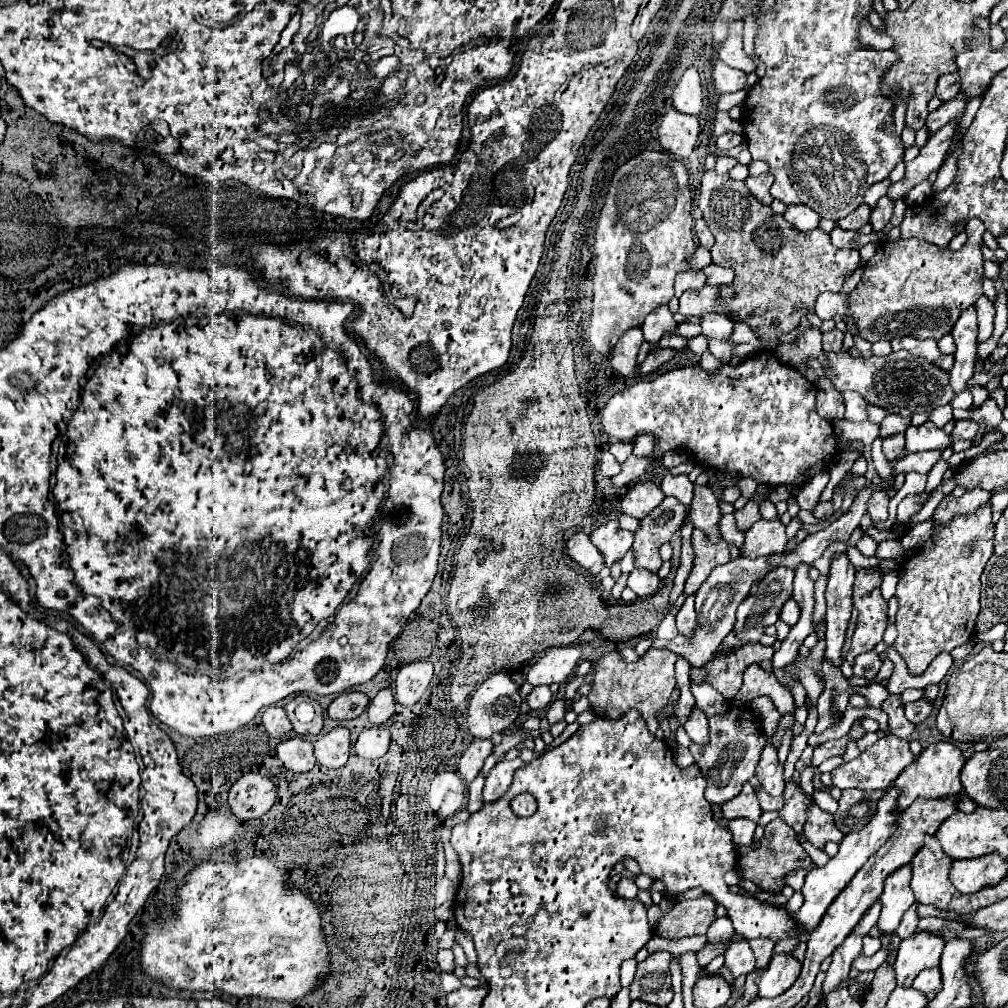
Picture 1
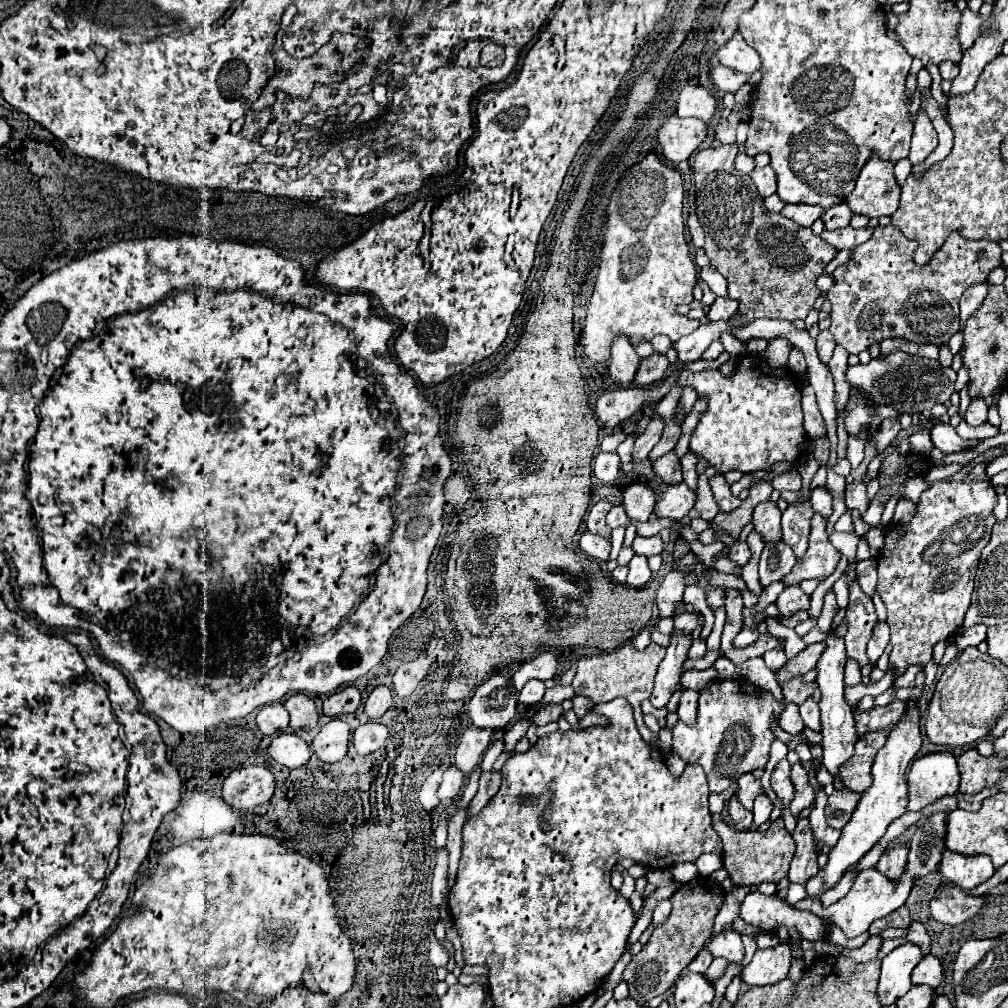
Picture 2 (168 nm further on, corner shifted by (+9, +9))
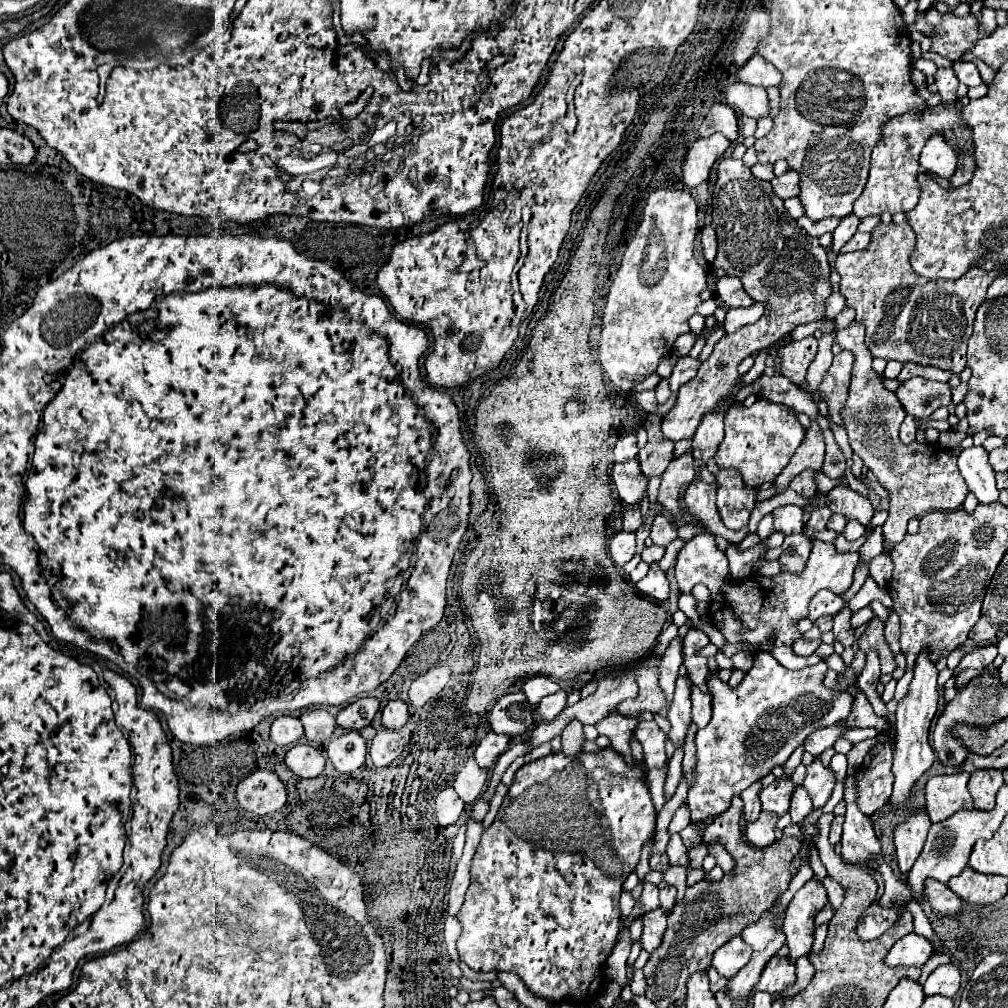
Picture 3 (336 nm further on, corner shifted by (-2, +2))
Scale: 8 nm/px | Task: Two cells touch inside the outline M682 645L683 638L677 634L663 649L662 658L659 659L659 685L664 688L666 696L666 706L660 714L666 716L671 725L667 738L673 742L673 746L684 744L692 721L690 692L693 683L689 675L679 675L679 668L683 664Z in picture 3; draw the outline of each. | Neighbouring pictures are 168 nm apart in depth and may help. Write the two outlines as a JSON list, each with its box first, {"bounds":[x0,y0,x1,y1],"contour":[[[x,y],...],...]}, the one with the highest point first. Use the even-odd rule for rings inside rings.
[{"bounds":[659,634,683,716],"contour":[[[677,634],[669,642],[667,648],[663,649],[662,658],[659,659],[659,685],[664,688],[666,696],[666,706],[660,711],[662,716],[667,714],[667,708],[669,708],[672,701],[676,679],[679,676],[679,668],[683,664],[682,645],[683,638],[680,637],[680,634]]]},{"bounds":[666,675,692,746],"contour":[[[679,675],[676,679],[672,701],[666,714],[666,719],[671,725],[671,731],[667,738],[673,742],[673,746],[684,744],[689,723],[692,721],[690,698],[692,685],[689,675]]]}]

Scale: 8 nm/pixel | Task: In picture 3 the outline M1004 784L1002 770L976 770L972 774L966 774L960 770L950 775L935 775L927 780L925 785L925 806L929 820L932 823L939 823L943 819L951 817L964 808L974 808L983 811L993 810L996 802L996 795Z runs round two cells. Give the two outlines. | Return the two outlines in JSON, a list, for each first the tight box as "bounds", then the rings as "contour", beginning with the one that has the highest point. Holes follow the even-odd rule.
[{"bounds":[925,770,974,823],"contour":[[[960,770],[950,775],[935,775],[925,785],[925,806],[929,820],[939,823],[964,808],[974,808],[968,789],[970,774]]]},{"bounds":[969,770,1004,811],"contour":[[[976,770],[970,774],[969,793],[974,809],[990,811],[996,802],[996,795],[1004,784],[1002,770]]]}]

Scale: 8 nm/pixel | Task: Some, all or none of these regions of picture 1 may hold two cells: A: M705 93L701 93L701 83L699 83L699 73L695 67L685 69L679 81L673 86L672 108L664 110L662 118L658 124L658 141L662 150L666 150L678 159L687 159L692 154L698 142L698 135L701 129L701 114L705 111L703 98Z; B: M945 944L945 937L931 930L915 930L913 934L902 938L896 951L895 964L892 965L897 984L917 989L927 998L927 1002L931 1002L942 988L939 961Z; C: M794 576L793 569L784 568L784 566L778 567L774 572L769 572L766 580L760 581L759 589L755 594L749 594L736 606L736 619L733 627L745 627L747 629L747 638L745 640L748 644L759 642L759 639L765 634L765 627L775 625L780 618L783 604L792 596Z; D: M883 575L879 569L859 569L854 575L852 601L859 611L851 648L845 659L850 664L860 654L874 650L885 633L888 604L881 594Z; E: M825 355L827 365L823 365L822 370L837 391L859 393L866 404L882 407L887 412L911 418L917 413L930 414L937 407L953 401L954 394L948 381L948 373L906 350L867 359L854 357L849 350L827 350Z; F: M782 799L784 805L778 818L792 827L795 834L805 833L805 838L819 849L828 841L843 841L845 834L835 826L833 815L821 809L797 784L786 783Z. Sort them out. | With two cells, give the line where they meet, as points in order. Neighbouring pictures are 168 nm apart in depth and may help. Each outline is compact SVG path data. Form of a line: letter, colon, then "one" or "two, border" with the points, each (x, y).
A: two, border (672, 108), (674, 107), (681, 112), (684, 111), (700, 117)
B: two, border (938, 966), (924, 968), (912, 980), (910, 986)
C: one
D: one
E: one
F: two, border (812, 800), (805, 810), (806, 817), (802, 832)

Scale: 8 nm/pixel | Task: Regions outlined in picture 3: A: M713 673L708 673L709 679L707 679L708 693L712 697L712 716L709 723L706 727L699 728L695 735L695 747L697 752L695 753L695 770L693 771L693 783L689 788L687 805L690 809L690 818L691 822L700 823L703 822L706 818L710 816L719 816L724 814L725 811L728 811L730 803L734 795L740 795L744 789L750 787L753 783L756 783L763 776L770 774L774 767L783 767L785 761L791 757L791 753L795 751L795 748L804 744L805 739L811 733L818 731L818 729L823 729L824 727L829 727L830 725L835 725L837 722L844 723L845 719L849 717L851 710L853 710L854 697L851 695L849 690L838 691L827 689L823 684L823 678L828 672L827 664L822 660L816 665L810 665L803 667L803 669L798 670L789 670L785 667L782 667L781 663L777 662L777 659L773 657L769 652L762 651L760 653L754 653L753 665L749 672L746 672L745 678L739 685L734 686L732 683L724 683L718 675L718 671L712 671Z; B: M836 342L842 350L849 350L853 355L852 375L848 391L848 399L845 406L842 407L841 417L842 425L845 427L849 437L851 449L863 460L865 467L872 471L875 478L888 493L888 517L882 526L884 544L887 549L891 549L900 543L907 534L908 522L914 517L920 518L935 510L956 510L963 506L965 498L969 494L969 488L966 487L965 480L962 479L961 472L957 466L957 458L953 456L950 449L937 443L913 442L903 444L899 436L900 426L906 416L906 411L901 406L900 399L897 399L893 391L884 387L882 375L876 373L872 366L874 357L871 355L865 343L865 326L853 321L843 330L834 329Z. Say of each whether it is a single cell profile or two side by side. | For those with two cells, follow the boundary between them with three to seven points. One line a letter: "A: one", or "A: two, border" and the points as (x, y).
A: one
B: one

